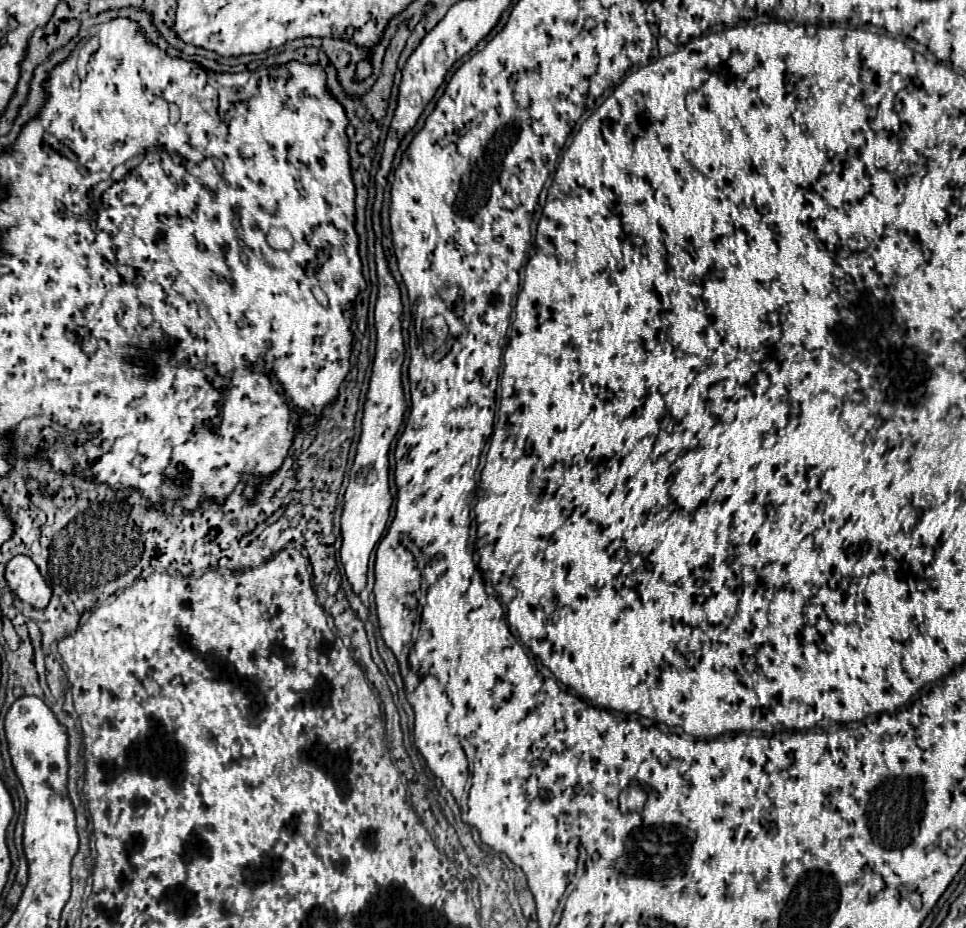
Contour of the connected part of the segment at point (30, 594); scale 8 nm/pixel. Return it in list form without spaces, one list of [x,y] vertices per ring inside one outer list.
[[[24,555],[12,557],[6,563],[6,583],[16,597],[34,609],[44,609],[52,597],[52,589],[46,585],[36,563]]]

